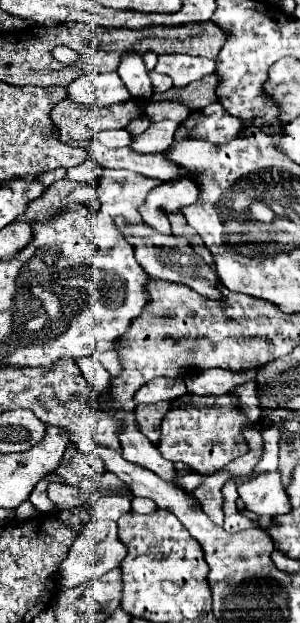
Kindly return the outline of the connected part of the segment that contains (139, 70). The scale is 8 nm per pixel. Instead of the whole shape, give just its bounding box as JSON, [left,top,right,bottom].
[118,51,154,99]

